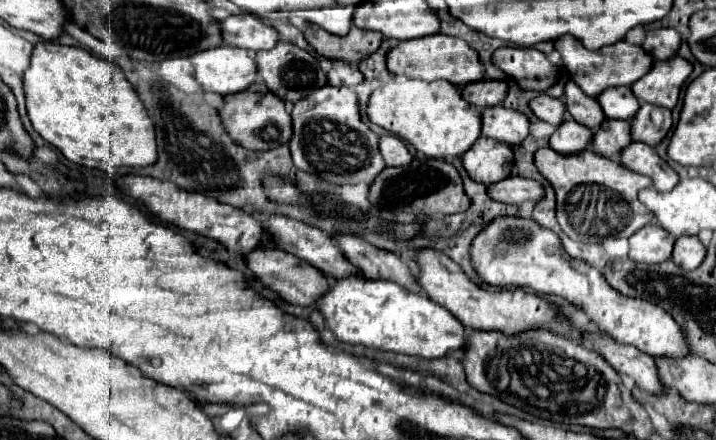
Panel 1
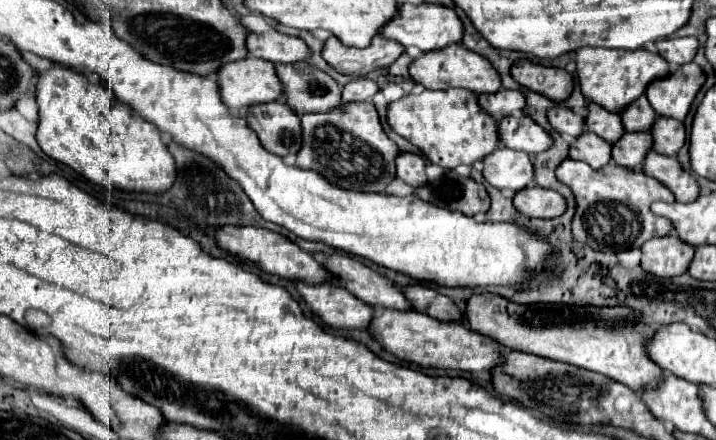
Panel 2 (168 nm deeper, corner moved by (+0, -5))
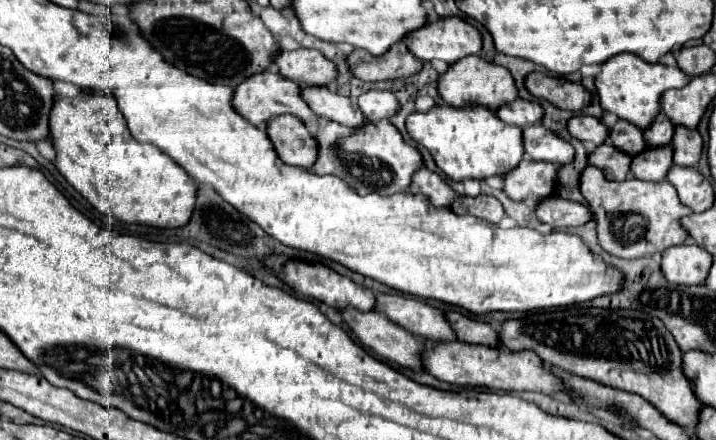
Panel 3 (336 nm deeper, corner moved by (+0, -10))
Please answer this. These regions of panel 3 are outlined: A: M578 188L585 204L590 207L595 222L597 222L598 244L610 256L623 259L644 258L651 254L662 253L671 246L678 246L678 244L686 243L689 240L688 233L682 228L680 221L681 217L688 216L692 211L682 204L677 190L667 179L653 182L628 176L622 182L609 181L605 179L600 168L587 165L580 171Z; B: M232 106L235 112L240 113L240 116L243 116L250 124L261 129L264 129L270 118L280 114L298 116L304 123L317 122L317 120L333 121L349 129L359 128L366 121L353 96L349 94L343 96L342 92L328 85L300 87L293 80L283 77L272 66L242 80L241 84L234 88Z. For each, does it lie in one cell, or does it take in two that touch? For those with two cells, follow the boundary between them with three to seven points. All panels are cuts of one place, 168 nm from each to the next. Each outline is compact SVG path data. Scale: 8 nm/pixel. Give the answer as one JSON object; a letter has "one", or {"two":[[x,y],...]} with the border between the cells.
{"A":"one","B":{"two":[[301,87],[299,90],[300,97],[318,119]]}}

